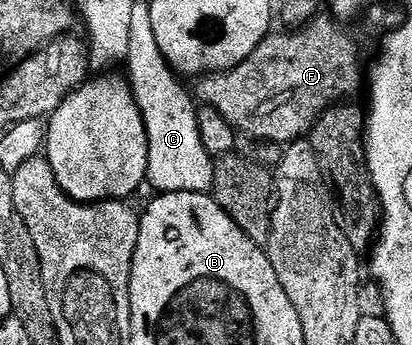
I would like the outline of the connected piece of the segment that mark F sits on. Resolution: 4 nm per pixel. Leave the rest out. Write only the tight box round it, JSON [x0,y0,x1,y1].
[197,17,364,144]

